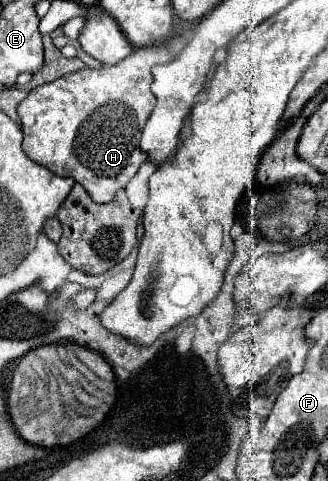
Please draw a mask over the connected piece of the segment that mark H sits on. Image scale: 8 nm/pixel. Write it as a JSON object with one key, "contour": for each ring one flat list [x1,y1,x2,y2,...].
{"contour":[[150,47,150,49,134,49,130,57,122,59,118,65,90,69,84,67,76,73,60,77,50,85,34,87,28,97,18,105,18,115,22,121,24,133,24,151,26,155,50,169,60,177,72,177,80,183,86,193,96,203,108,203,116,197,120,189,128,185,128,181,136,175,140,165,146,161,146,153,140,151,140,133,154,109,154,95,150,91,152,85,152,67,164,65,172,59,166,47]]}

